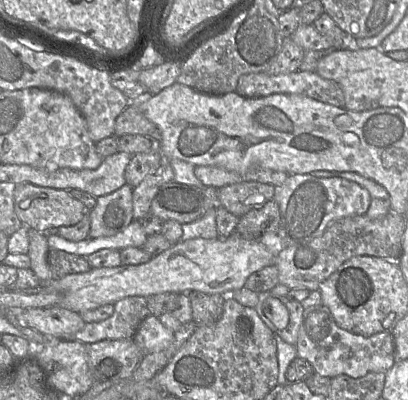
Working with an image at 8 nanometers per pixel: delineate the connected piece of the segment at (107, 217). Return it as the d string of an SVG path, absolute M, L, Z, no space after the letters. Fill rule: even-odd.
M125 184L111 194L97 197L90 215L89 238L110 237L126 229L133 221L133 187Z

